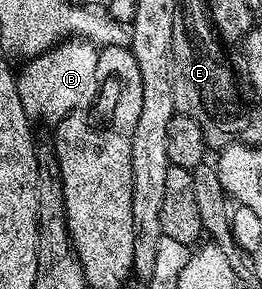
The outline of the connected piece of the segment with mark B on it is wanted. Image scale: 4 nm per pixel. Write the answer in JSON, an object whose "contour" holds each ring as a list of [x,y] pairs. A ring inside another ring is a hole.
{"contour":[[[67,39],[52,50],[34,56],[17,76],[17,93],[20,95],[25,115],[33,124],[44,123],[56,127],[58,123],[69,118],[74,109],[91,103],[100,90],[98,78],[97,46],[87,43],[85,39]]]}

